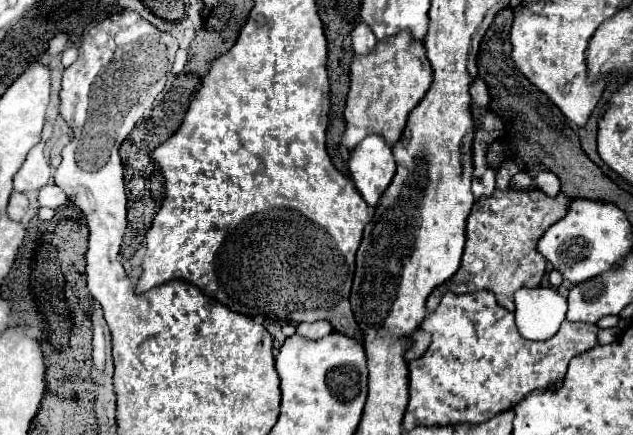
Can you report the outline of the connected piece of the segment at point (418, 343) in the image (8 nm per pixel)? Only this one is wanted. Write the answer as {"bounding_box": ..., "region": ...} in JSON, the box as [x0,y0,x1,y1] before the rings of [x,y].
{"bounding_box":[405,329,431,361],"region":[[[417,329],[417,331],[413,333],[413,345],[407,349],[405,359],[407,359],[407,361],[419,359],[419,357],[427,351],[429,345],[431,345],[431,335],[425,333],[425,331],[421,331],[421,329]]]}

